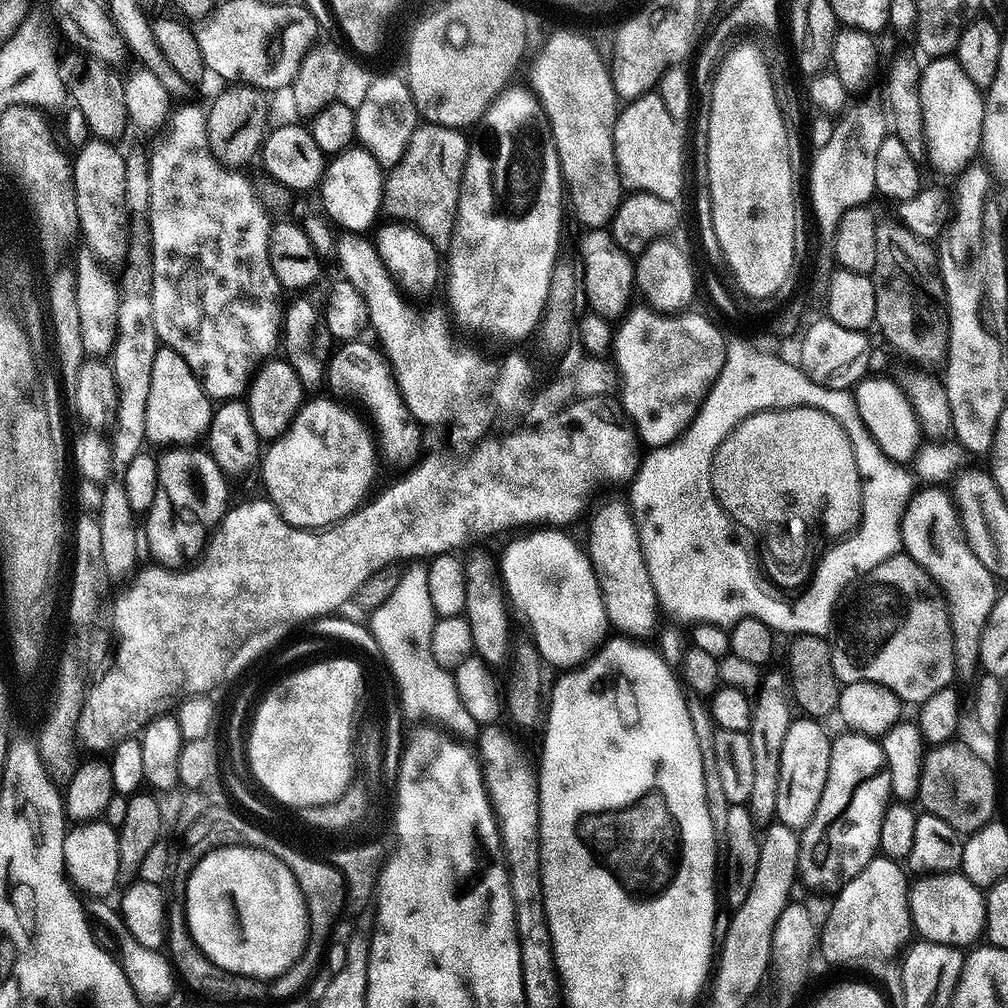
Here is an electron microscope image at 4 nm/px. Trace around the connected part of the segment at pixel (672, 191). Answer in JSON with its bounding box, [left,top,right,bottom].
[612,91,684,201]

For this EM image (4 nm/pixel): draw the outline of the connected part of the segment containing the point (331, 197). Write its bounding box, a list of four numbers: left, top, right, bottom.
[318,146,385,233]

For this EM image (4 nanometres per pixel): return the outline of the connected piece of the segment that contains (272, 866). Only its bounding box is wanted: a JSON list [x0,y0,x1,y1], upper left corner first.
[182,844,308,982]

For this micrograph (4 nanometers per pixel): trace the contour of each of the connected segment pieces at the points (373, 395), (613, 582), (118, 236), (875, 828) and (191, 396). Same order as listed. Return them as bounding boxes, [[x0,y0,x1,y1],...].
[[326,338,422,460],[586,499,657,638],[72,138,128,261],[798,730,892,890],[145,346,213,446]]

